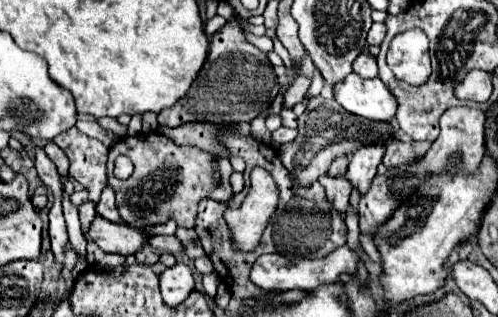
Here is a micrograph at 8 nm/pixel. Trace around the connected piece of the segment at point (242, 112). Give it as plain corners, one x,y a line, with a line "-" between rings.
228,21
220,33
210,39
208,57
198,71
188,93
162,115
164,123
186,123
186,121
204,121
204,123
226,123
226,121
252,121
262,109
266,109
278,95
280,85
268,57
250,45
244,37
242,27
236,21

